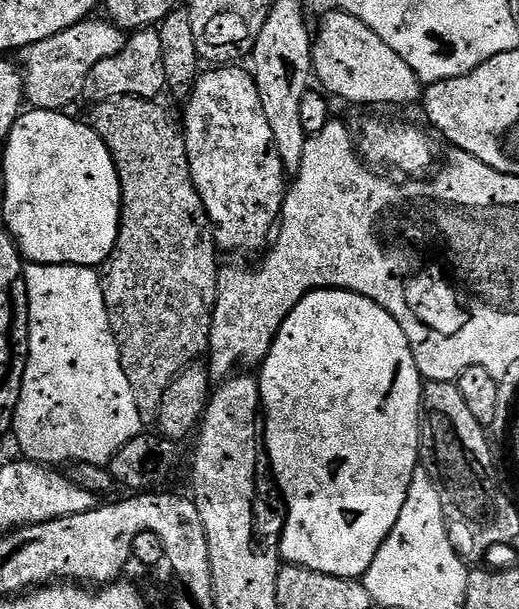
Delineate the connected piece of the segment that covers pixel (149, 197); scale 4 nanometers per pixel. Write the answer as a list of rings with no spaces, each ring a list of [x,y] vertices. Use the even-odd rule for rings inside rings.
[[[126,95],[120,99],[110,99],[104,103],[96,103],[90,108],[91,119],[89,125],[105,141],[109,153],[115,162],[115,168],[119,174],[119,184],[121,185],[121,197],[123,198],[123,211],[119,215],[119,236],[115,242],[113,253],[107,258],[107,262],[101,268],[101,278],[103,280],[103,296],[105,305],[109,313],[111,331],[115,335],[115,340],[119,346],[119,356],[121,365],[125,369],[125,377],[129,377],[129,385],[133,389],[133,401],[137,401],[139,415],[143,418],[144,424],[151,425],[159,418],[159,406],[161,397],[165,389],[177,378],[188,365],[196,362],[199,355],[208,350],[211,341],[211,322],[215,312],[215,302],[217,301],[217,285],[219,284],[219,268],[221,260],[215,256],[217,244],[213,224],[197,189],[191,180],[191,170],[189,169],[189,157],[187,156],[187,142],[183,139],[183,132],[180,124],[171,120],[171,115],[163,107],[158,107],[158,102],[149,99],[135,99],[132,95]]]

